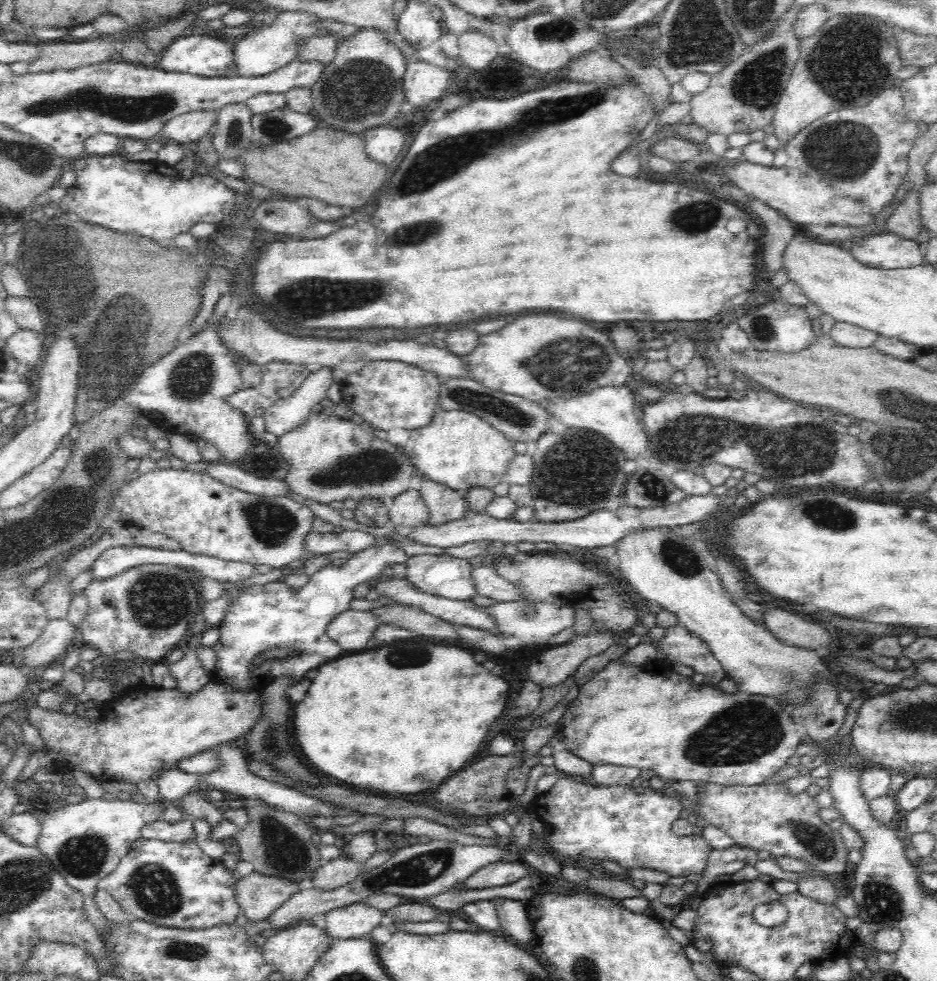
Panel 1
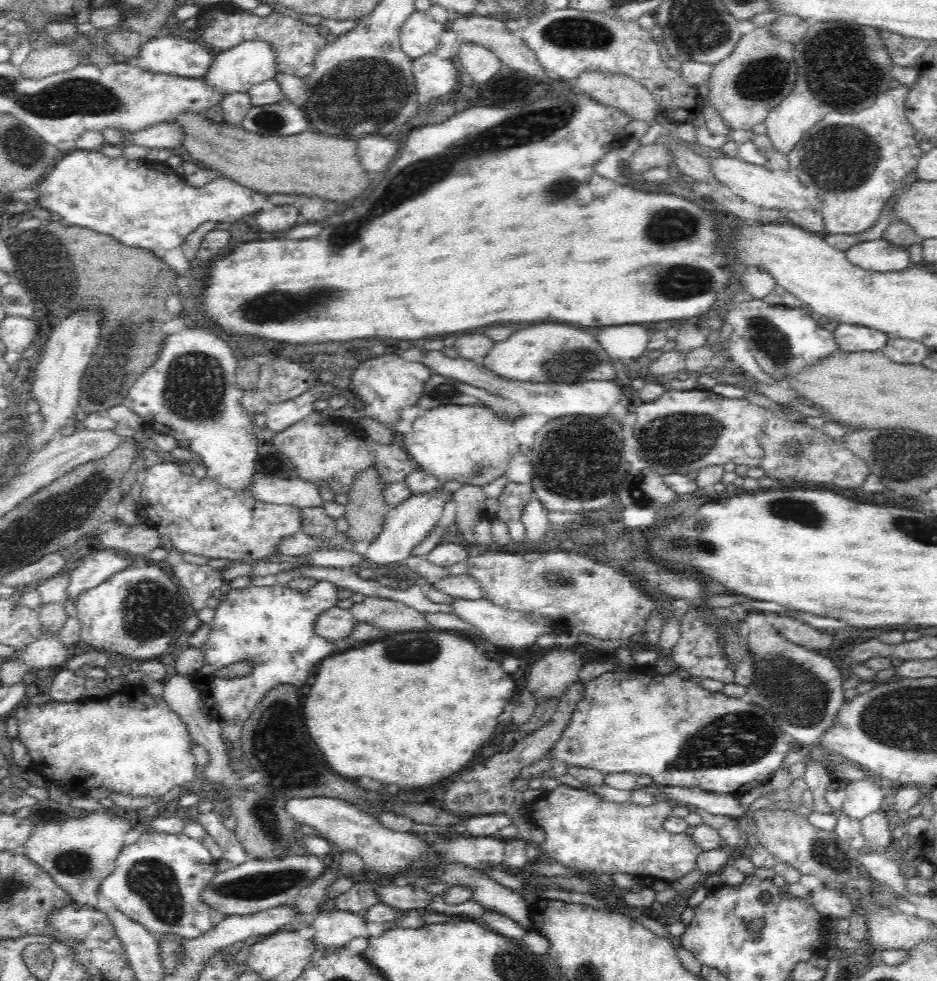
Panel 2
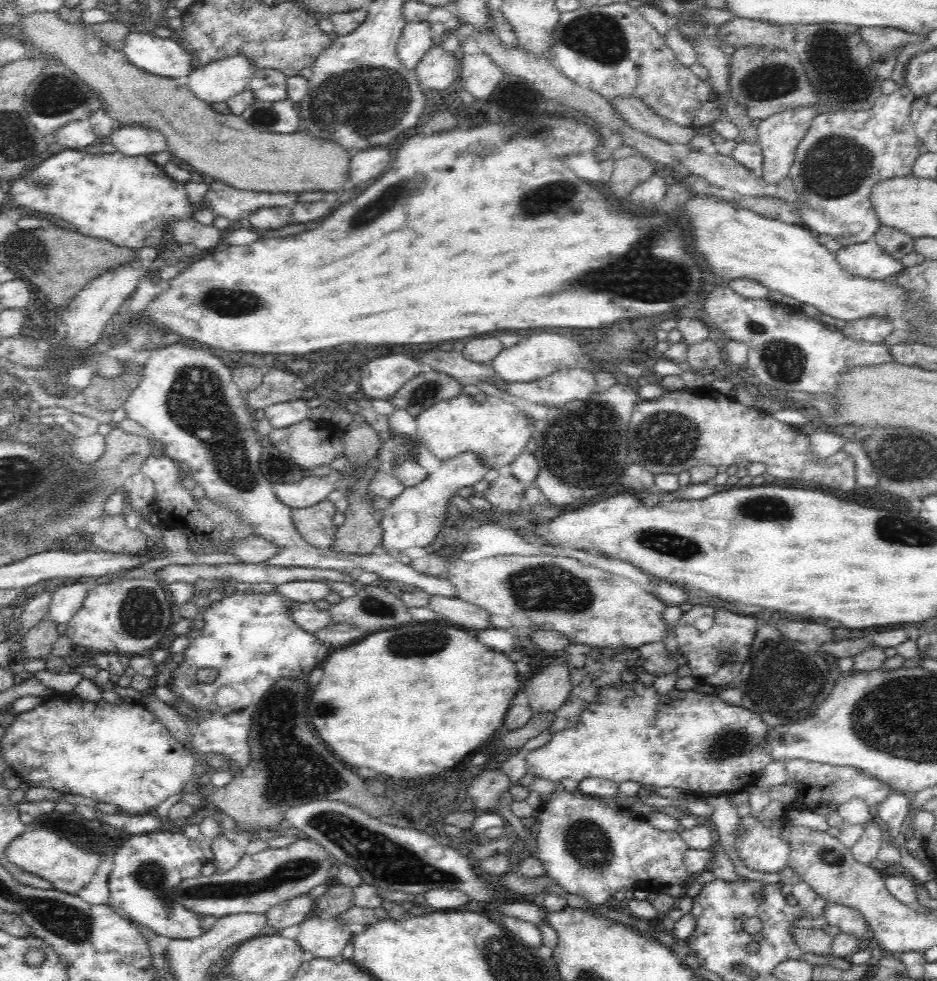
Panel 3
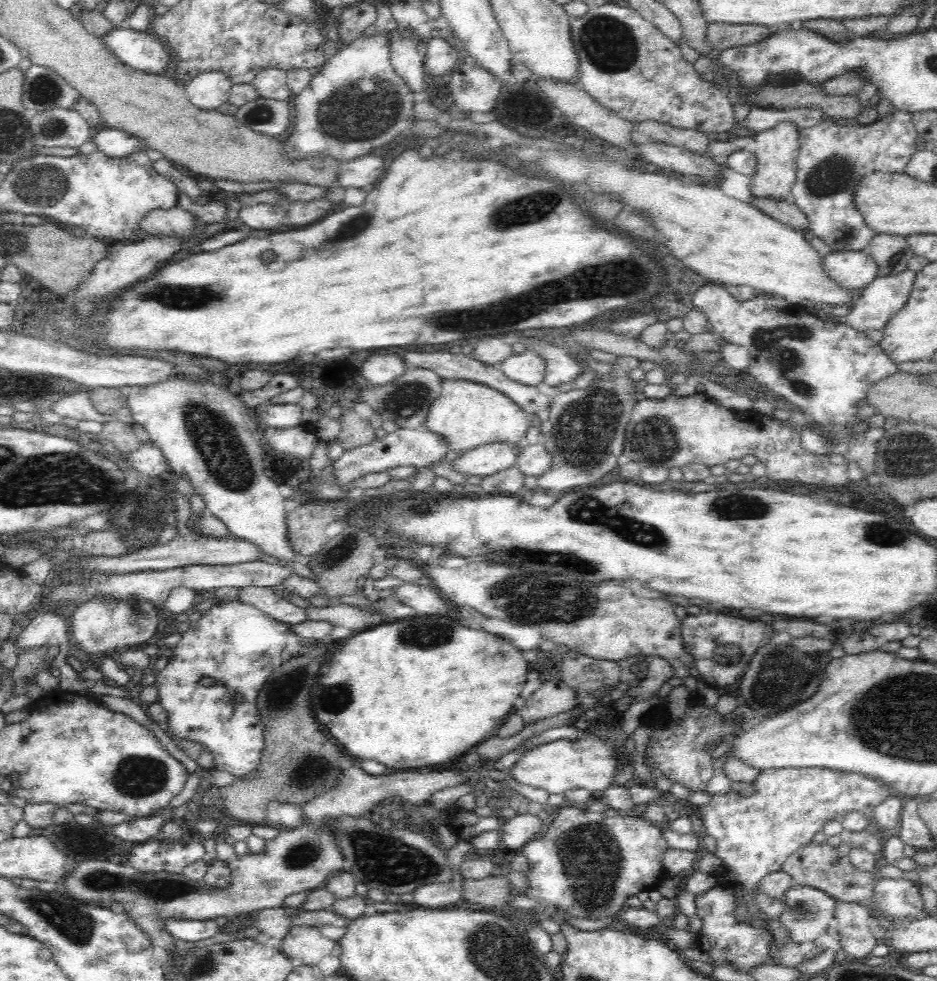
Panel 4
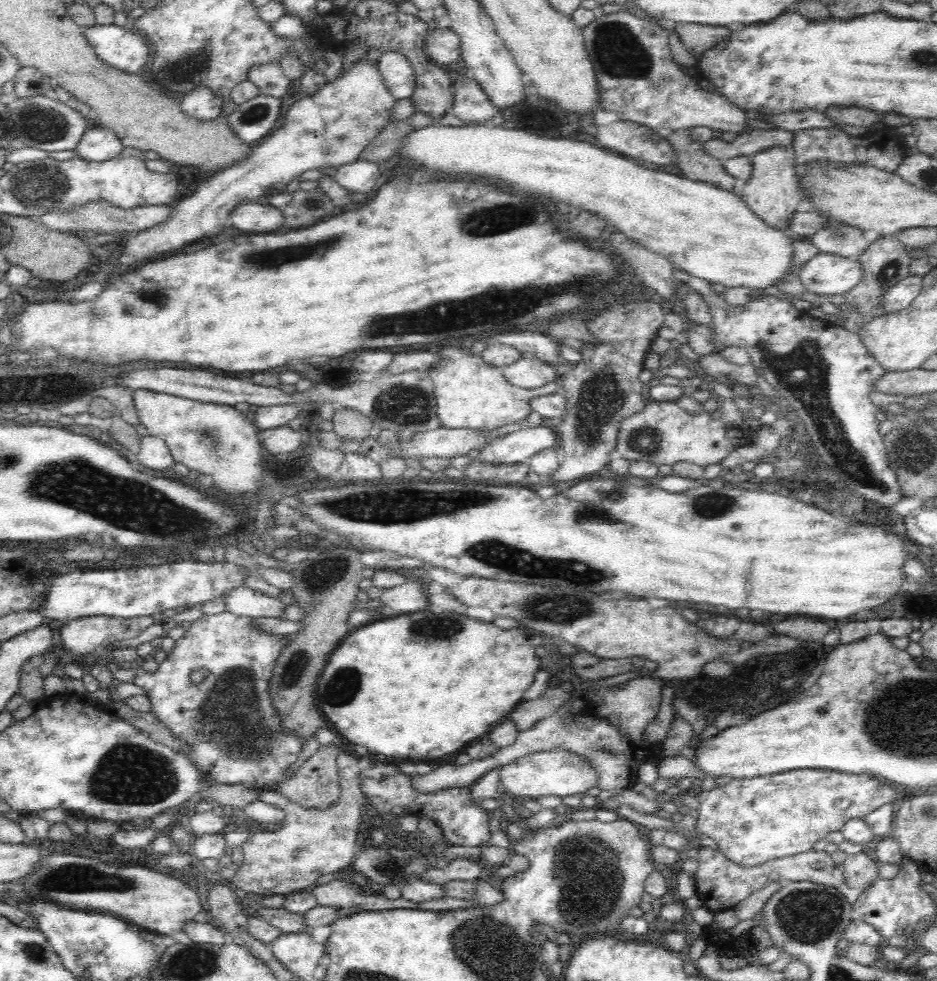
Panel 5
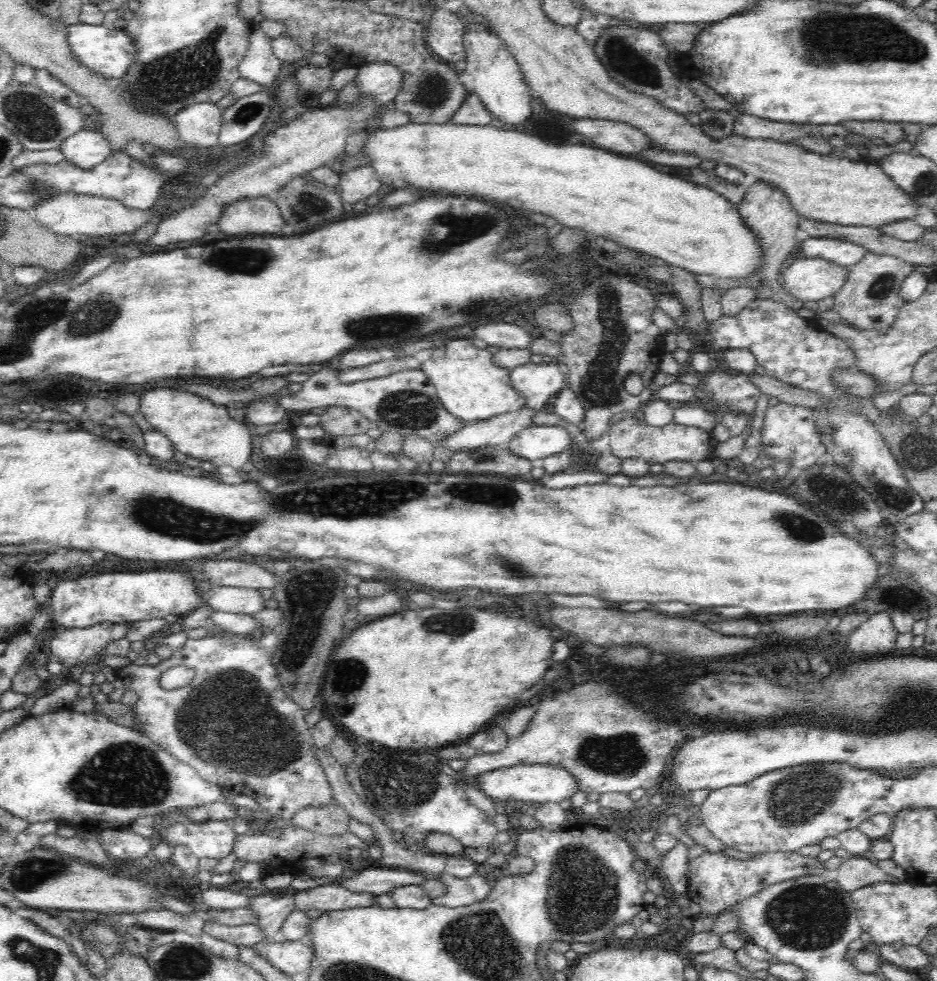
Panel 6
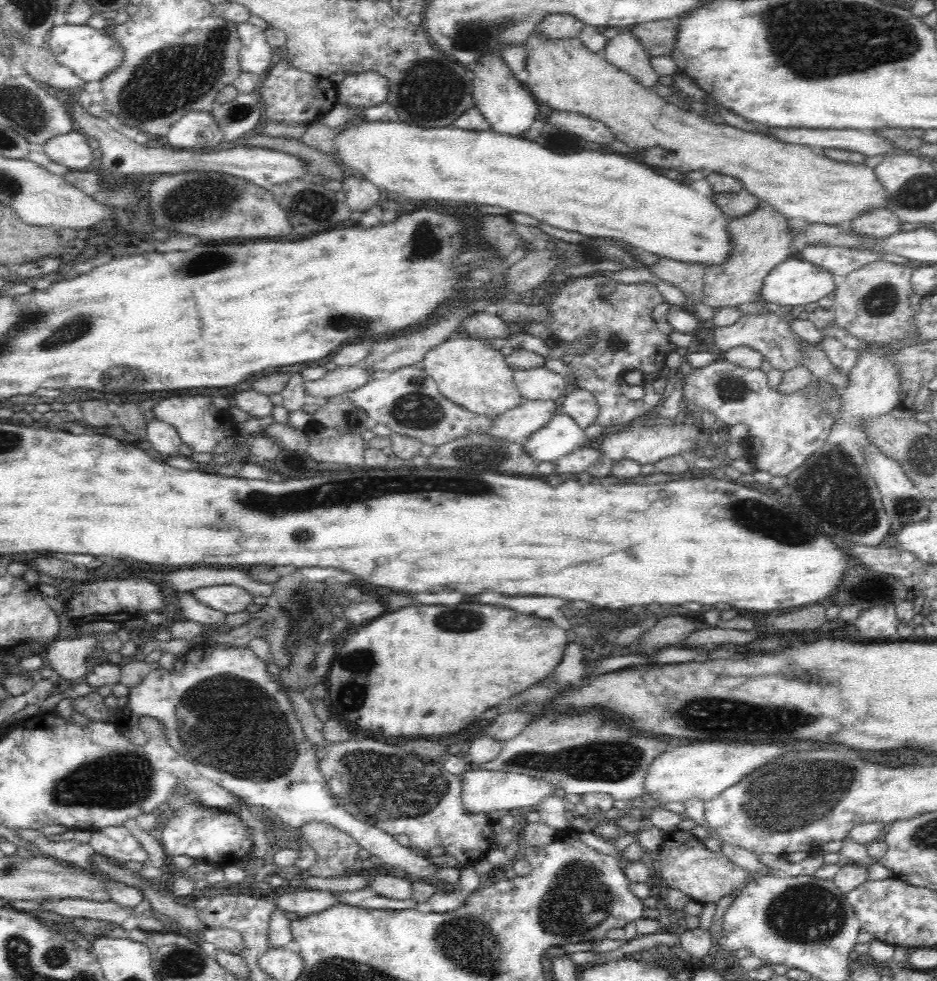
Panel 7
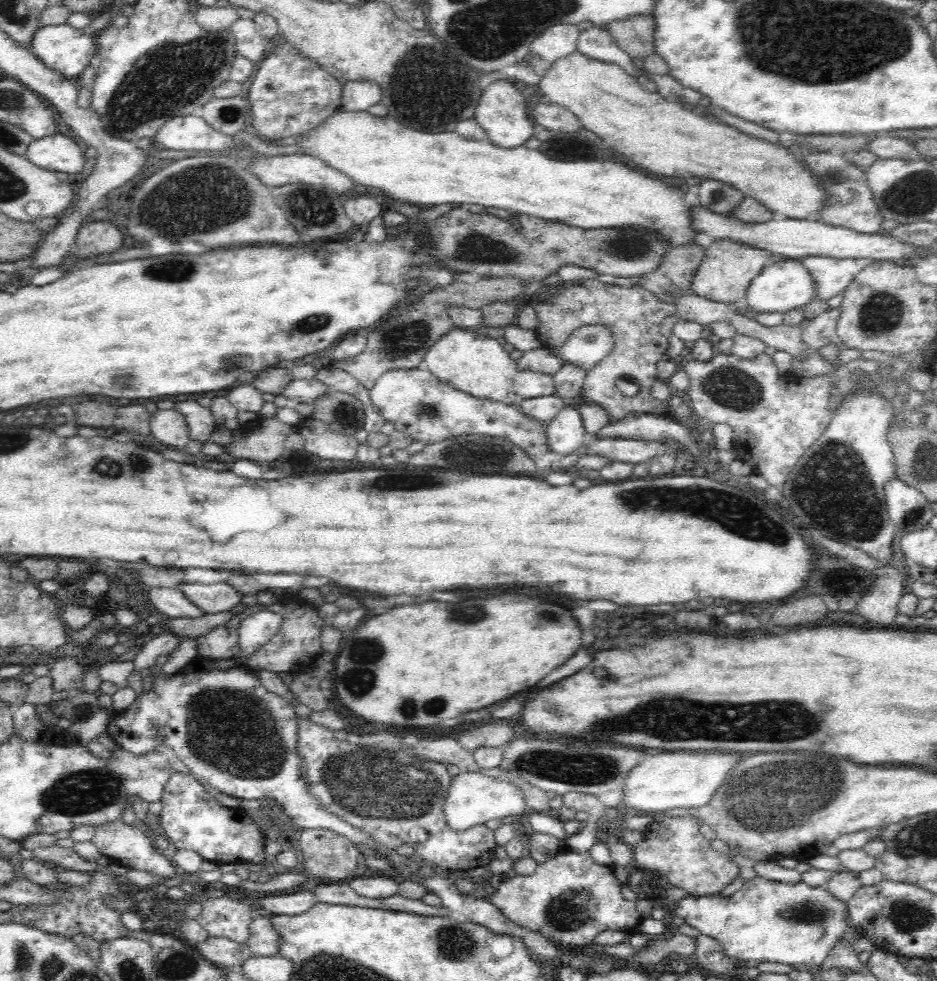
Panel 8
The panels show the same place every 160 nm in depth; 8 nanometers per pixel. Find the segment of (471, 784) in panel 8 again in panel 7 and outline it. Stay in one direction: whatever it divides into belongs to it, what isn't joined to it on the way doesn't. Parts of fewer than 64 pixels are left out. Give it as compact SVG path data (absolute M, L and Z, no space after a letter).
M470 766L462 773L461 783L460 803L462 807L467 812L485 816L489 816L490 812L535 808L542 798L558 793L550 783L534 779L530 775L484 770Z

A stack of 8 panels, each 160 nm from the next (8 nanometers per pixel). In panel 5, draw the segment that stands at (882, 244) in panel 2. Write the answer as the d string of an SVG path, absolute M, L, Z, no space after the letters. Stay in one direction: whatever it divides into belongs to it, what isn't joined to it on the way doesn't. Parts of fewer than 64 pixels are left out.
M817 253L801 266L797 283L804 290L818 296L843 295L862 280L862 267L858 260L833 254Z

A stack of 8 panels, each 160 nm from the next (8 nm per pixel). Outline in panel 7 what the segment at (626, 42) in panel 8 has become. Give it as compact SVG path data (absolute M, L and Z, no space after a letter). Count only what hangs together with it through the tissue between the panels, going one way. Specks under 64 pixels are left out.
M676 17L668 20L656 20L634 24L627 32L622 33L630 33L632 37L638 39L640 45L642 45L642 49L650 54L650 56L668 56L669 51L672 50L672 46L674 46L674 40L676 40Z

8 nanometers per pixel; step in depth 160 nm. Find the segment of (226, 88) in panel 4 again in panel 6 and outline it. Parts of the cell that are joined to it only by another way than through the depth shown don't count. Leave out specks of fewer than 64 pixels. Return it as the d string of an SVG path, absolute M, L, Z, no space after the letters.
M192 104L176 114L174 125L185 146L208 148L219 144L223 110L215 104Z

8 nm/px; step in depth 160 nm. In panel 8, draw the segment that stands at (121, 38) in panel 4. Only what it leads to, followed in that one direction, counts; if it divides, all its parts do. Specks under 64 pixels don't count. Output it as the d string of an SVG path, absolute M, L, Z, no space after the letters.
M66 23L41 26L27 47L46 67L75 81L97 54L94 36Z

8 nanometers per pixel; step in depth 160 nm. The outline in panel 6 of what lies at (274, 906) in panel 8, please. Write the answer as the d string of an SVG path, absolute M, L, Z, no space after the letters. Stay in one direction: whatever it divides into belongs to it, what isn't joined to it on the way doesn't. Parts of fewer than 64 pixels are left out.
M335 884L316 886L309 890L300 887L292 899L294 899L294 909L302 912L320 910L327 913L328 911L362 908L362 906L374 904L371 894L349 892L346 888L339 888Z

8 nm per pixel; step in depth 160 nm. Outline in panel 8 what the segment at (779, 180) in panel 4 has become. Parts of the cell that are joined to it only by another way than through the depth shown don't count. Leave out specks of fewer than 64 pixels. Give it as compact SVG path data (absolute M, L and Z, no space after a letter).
M730 239L714 241L706 249L702 262L694 272L694 278L690 278L688 289L695 295L714 302L736 303L738 299L744 300L750 280L758 276L763 269L762 266L770 260L772 260L772 253L760 250L758 247L750 247Z

